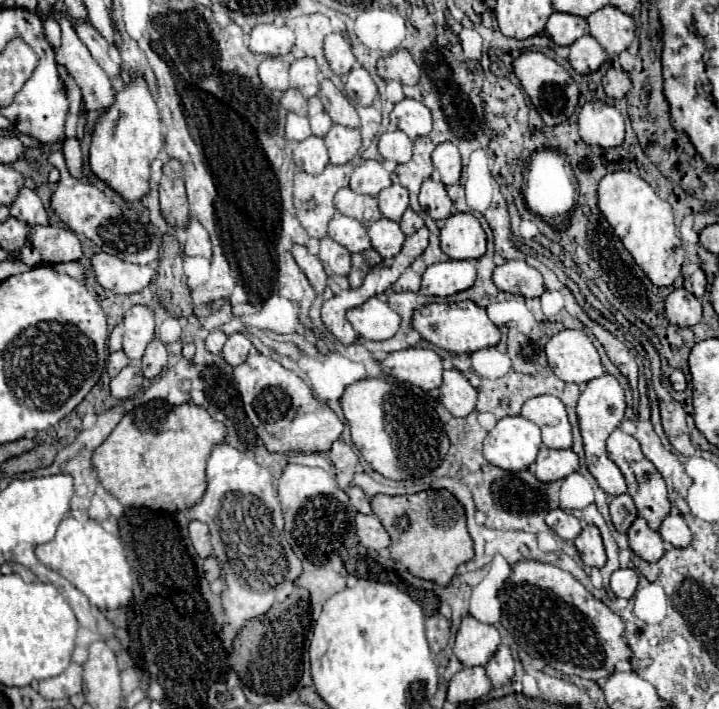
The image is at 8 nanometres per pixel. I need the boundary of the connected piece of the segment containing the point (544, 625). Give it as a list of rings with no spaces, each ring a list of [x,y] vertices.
[[[535,560],[515,564],[509,586],[501,592],[501,608],[503,626],[515,636],[519,648],[533,658],[543,656],[551,668],[567,676],[605,682],[615,672],[619,660],[631,660],[633,656],[623,638],[625,622],[621,616],[557,566]]]

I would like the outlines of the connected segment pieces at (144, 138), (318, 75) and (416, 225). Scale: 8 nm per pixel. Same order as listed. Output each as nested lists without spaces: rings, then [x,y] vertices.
[[[137,74],[115,90],[115,100],[105,108],[95,124],[89,150],[91,170],[127,200],[139,200],[149,192],[149,164],[163,146],[163,126],[157,104],[151,96],[147,80]]]
[[[305,56],[295,60],[289,68],[289,76],[291,76],[293,88],[297,88],[305,98],[319,96],[322,104],[323,98],[321,98],[319,90],[321,90],[321,80],[327,76],[321,72],[321,68],[313,56]]]
[[[407,208],[405,210],[405,214],[403,214],[403,218],[401,218],[401,230],[407,234],[407,236],[411,236],[413,232],[417,232],[419,228],[423,228],[425,226],[425,222],[423,222],[423,218],[417,214],[417,212],[413,212],[411,208]]]

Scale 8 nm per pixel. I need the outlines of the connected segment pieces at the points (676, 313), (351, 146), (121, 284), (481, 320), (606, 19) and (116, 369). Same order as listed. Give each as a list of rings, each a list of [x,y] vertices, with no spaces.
[[[677,288],[667,296],[665,314],[673,324],[683,326],[683,328],[691,328],[701,322],[703,306],[697,296],[693,296],[685,288]]]
[[[333,124],[325,136],[325,144],[329,150],[331,164],[345,164],[355,158],[361,148],[361,132],[357,128],[347,128],[341,124]]]
[[[105,252],[93,256],[93,270],[97,282],[115,294],[137,294],[157,278],[155,268],[129,264]]]
[[[473,300],[449,302],[449,304],[427,304],[425,308],[419,308],[413,314],[413,328],[427,342],[433,342],[435,346],[455,352],[455,354],[463,354],[463,352],[471,354],[471,352],[487,348],[487,346],[497,346],[497,342],[501,338],[501,332],[489,320],[487,310],[477,306]]]
[[[605,6],[593,12],[587,18],[587,24],[591,36],[595,36],[609,54],[621,54],[635,38],[633,18],[613,6]]]
[[[119,350],[119,352],[111,352],[111,356],[109,356],[109,366],[107,366],[107,370],[109,370],[109,376],[113,378],[113,376],[117,376],[125,366],[129,366],[131,364],[131,360],[127,358],[127,354],[123,352],[123,350]]]

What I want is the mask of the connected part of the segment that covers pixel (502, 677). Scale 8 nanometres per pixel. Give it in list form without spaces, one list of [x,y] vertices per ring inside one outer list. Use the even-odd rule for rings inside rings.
[[[501,644],[497,648],[495,656],[487,662],[485,670],[489,672],[493,688],[499,688],[499,686],[507,684],[515,674],[515,658],[511,654],[511,648],[507,644]]]

